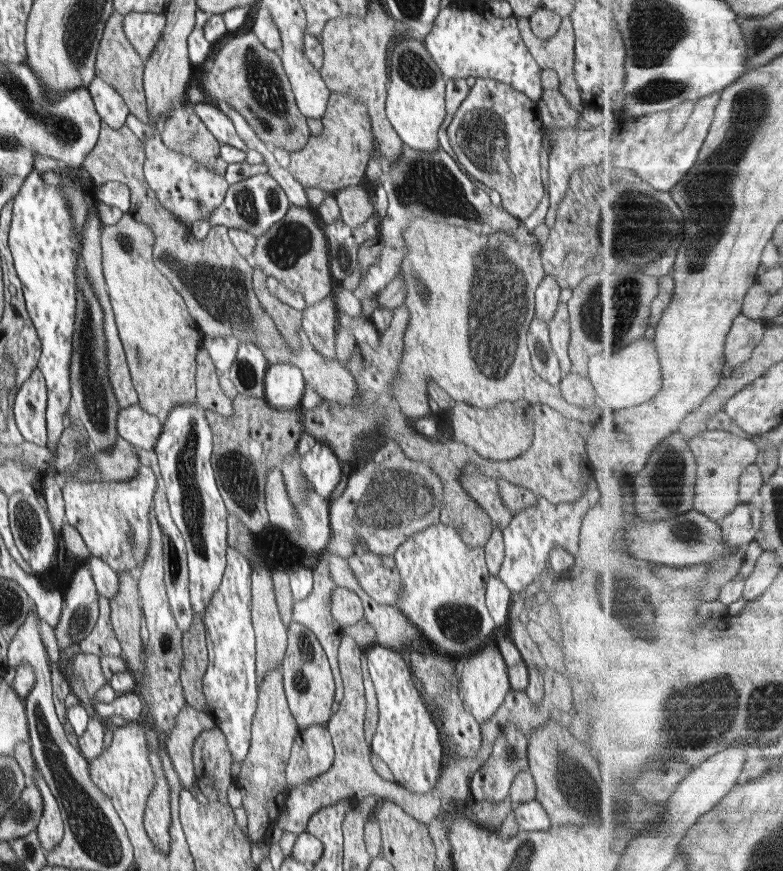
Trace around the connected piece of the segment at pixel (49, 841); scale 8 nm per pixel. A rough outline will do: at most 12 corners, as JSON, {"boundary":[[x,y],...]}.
{"boundary":[[39,768],[35,785],[43,798],[38,839],[52,851],[64,834],[60,806]]}

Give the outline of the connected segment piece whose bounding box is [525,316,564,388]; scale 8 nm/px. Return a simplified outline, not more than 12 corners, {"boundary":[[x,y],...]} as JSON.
{"boundary":[[534,316],[525,340],[534,371],[557,388],[562,373],[546,322]]}

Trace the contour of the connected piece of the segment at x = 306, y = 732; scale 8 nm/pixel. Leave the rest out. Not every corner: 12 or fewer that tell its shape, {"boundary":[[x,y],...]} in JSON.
{"boundary":[[326,725],[296,735],[286,767],[288,790],[324,774],[335,750]]}

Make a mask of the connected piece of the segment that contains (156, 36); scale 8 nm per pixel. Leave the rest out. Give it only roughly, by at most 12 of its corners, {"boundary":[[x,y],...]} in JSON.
{"boundary":[[165,13],[123,15],[124,34],[144,63],[156,48]]}

